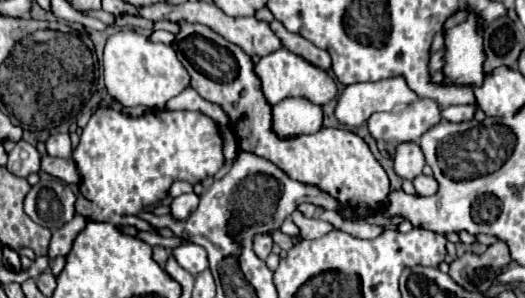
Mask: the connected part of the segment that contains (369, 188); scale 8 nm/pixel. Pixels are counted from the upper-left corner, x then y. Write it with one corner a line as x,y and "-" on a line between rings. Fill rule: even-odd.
180,23
180,27
182,31
176,35
172,47
190,73
192,87
206,101
220,105
230,115
232,131
238,141
238,151
256,153
284,169
290,179
326,191
340,203
338,215
344,221
352,219
354,215
368,219
370,215
382,213
382,207
388,203
390,181
374,155
364,157
370,149
362,137
346,129
322,127
314,135
300,135
288,141
280,141
276,133
272,133
270,105
264,101
260,79
254,75
252,59
242,49
236,49
236,45
224,41
224,37
212,33
212,29
204,25

